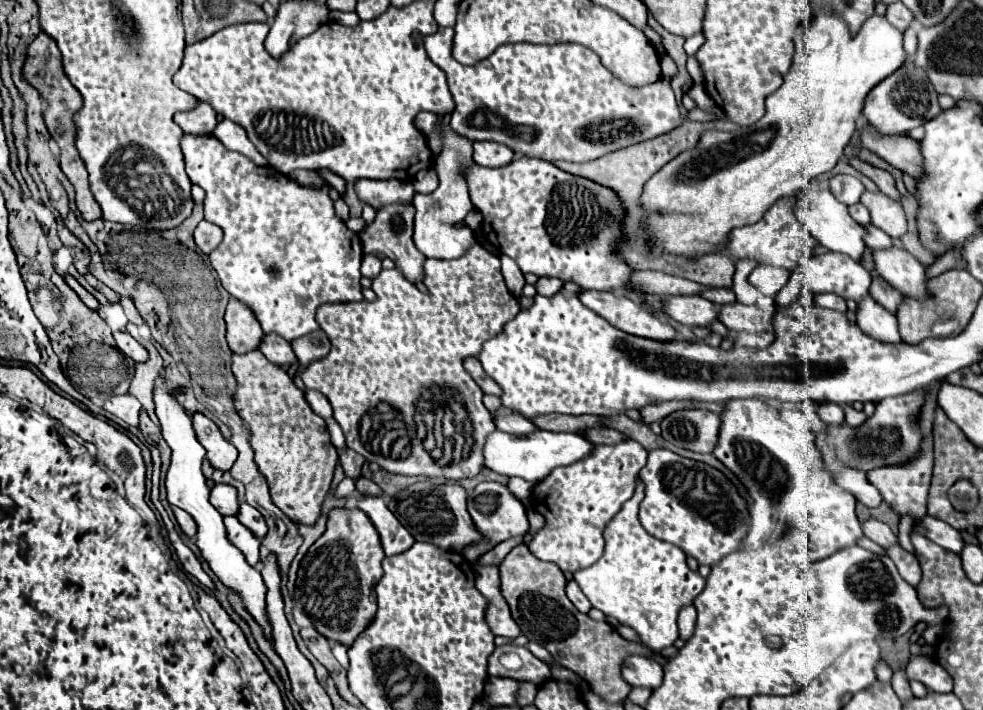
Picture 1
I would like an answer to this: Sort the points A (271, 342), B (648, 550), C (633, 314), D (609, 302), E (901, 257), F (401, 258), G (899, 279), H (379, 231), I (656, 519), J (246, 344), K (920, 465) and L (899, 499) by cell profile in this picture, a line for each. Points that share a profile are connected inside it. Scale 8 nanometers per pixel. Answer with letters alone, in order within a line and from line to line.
A
B
C D
E G
F H
I
J
K L

